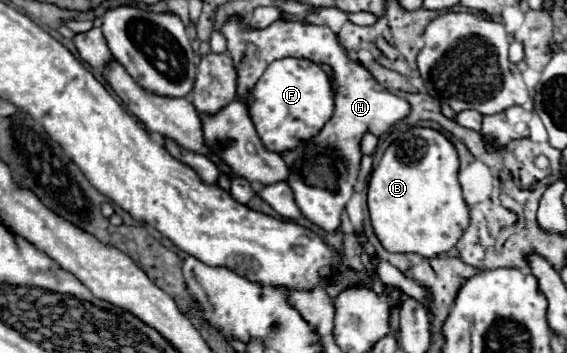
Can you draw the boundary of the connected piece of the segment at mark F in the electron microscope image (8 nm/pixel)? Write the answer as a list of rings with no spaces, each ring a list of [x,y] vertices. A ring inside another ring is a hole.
[[[282,58],[272,62],[252,90],[248,100],[256,134],[270,152],[294,150],[302,140],[312,140],[334,114],[334,90],[326,72],[304,58]]]

